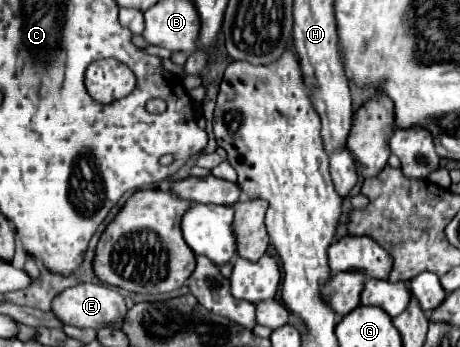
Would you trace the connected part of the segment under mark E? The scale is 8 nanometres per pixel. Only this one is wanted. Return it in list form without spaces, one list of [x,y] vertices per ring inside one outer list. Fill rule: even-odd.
[[[78,284],[74,288],[64,290],[52,300],[52,312],[56,318],[60,318],[64,324],[78,326],[78,328],[94,328],[100,330],[102,326],[116,326],[124,314],[126,314],[126,302],[124,296],[104,284]]]

